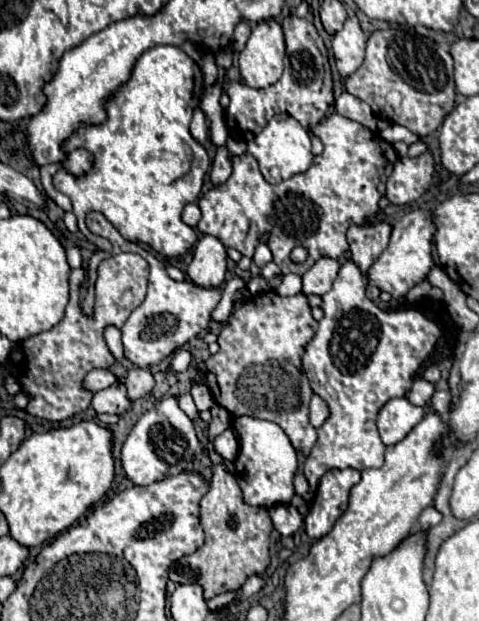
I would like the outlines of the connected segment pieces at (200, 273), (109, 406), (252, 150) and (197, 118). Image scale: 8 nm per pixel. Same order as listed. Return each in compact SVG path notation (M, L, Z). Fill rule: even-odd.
M201 236L195 250L193 260L189 264L189 278L193 284L203 288L217 288L223 284L227 272L227 248L215 236Z
M119 382L115 386L95 392L91 406L97 414L125 414L131 408L131 402L127 400L123 382Z
M275 116L269 120L269 124L261 130L261 134L257 134L249 144L247 144L247 152L251 156L255 156L255 160L259 162L259 170L265 176L265 180L271 184L277 184L295 174L305 172L311 162L313 162L313 152L311 152L311 140L309 134L305 132L305 128L291 116ZM274 168L281 170L279 173Z
M199 108L195 110L193 120L191 120L191 134L201 144L207 140L207 118L205 118L205 114Z

